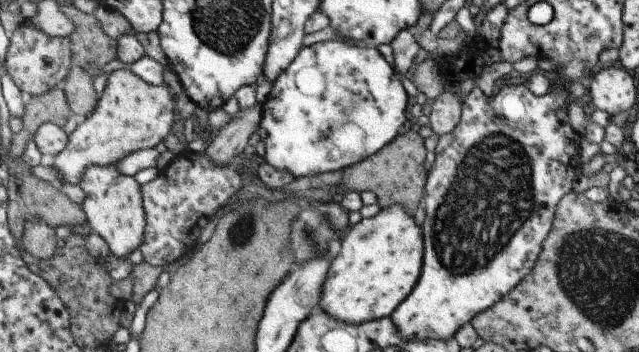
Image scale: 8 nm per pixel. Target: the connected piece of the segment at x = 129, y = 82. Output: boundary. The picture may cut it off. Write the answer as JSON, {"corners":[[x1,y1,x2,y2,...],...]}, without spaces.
{"corners":[[121,68,113,71,108,76,106,86,98,100,97,107,87,117,79,120,76,129,70,134,67,148,56,157,46,160,62,174,63,185,67,183,77,184,81,182,87,168,93,165,116,165,119,161,134,152,153,148,163,142,173,128,175,120,175,99,171,100,171,92,167,85,152,85,143,77,137,76,129,68]]}

